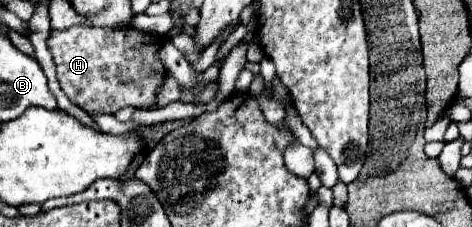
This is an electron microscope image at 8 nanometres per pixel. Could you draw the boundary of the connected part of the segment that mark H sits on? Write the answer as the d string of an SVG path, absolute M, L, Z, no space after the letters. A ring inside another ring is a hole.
M88 24L72 26L68 30L52 30L48 34L48 50L54 56L56 62L56 74L60 88L64 94L82 110L86 112L104 112L104 114L114 114L116 110L124 106L134 106L134 108L144 108L144 110L154 110L156 108L156 90L160 90L160 84L164 84L164 64L160 64L160 48L162 48L164 38L152 32L142 32L136 30L134 26L114 26L114 28L96 28Z

